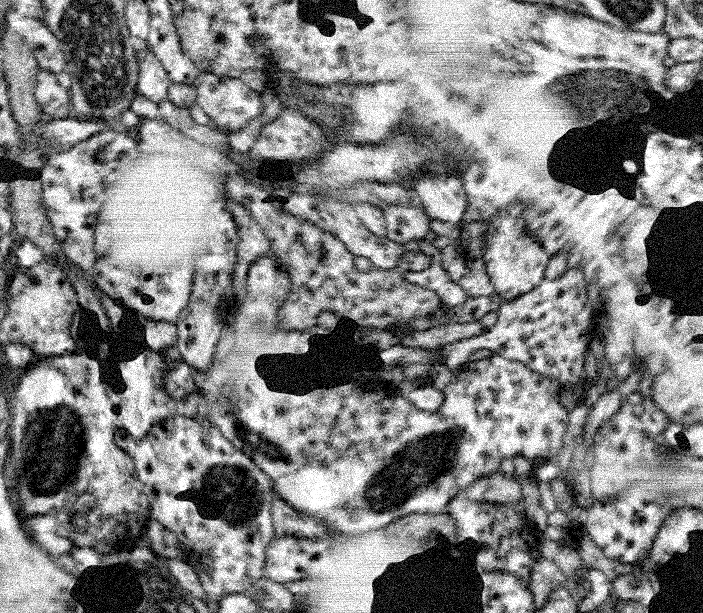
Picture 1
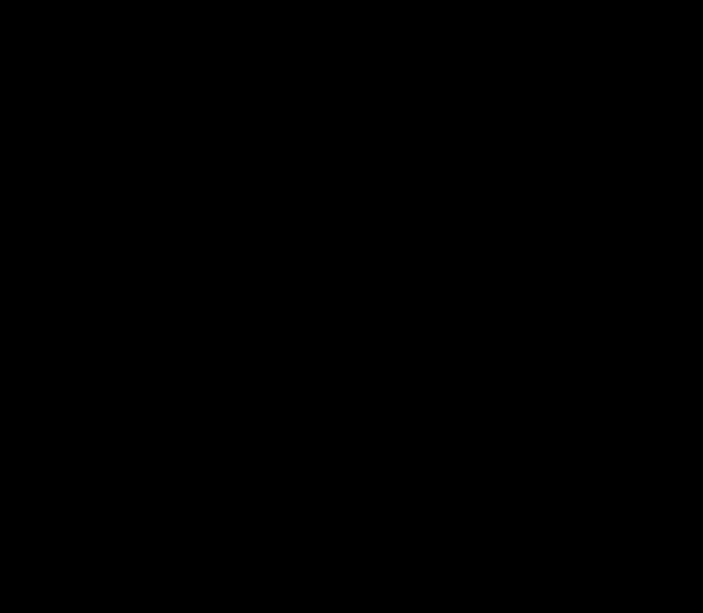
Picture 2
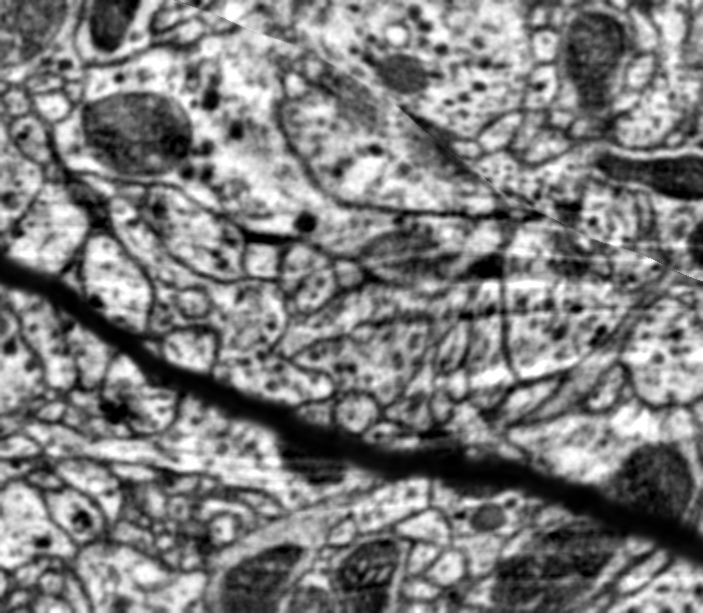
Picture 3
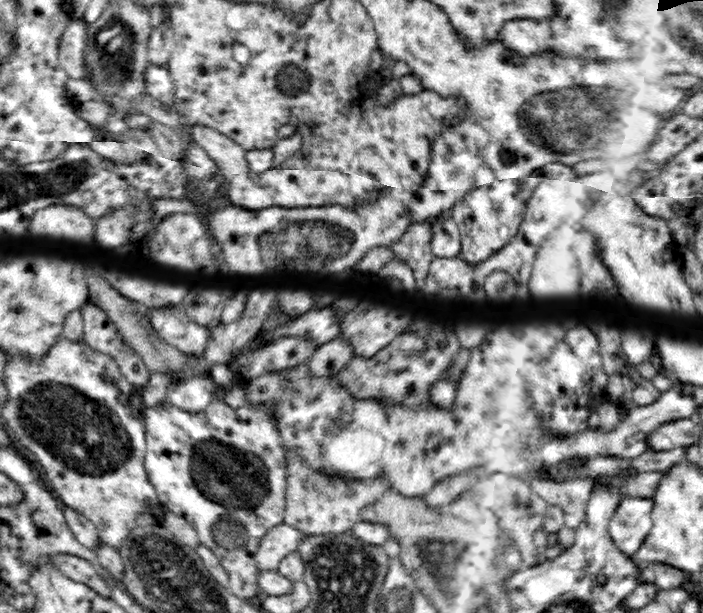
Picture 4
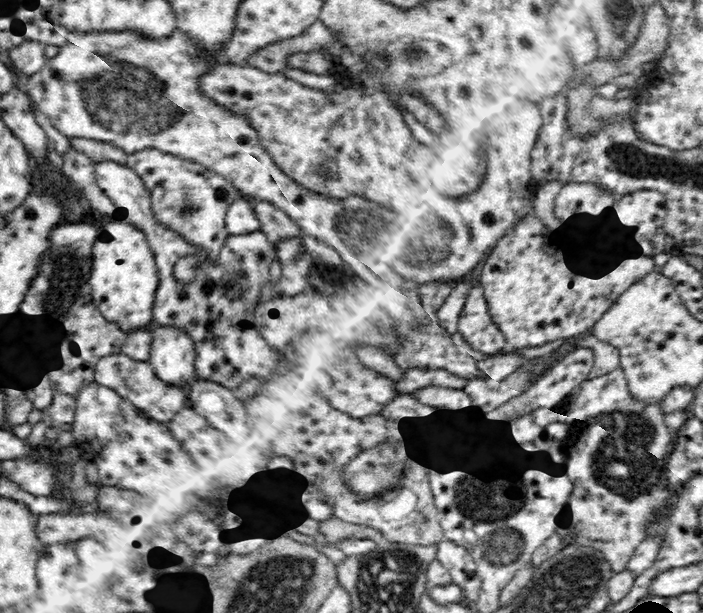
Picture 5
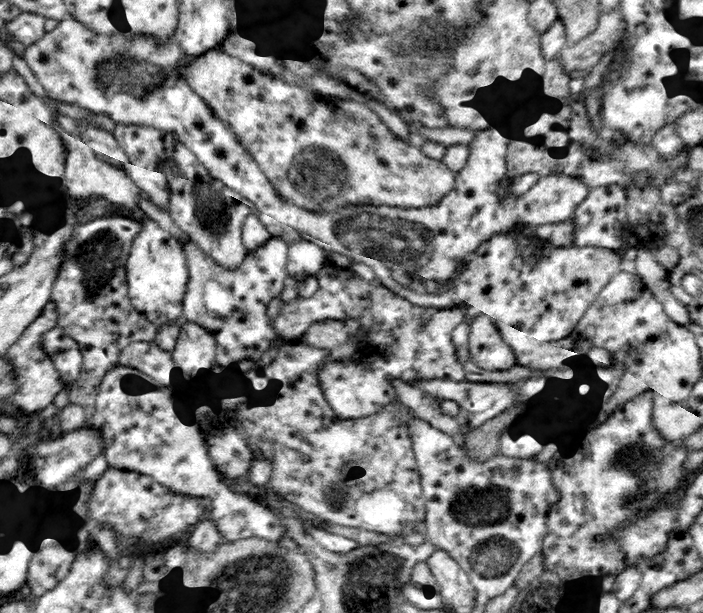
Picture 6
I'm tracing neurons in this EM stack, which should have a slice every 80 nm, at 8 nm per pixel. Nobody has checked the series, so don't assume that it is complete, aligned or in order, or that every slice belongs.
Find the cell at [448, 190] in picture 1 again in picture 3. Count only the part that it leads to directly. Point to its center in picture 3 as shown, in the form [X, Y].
[262, 260]

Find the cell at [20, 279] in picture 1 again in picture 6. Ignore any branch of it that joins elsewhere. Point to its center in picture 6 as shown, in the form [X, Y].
[656, 360]

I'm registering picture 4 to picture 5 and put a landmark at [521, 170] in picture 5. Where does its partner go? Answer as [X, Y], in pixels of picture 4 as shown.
[184, 184]

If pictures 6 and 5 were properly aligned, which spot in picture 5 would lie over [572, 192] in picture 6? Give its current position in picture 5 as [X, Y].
[608, 200]

